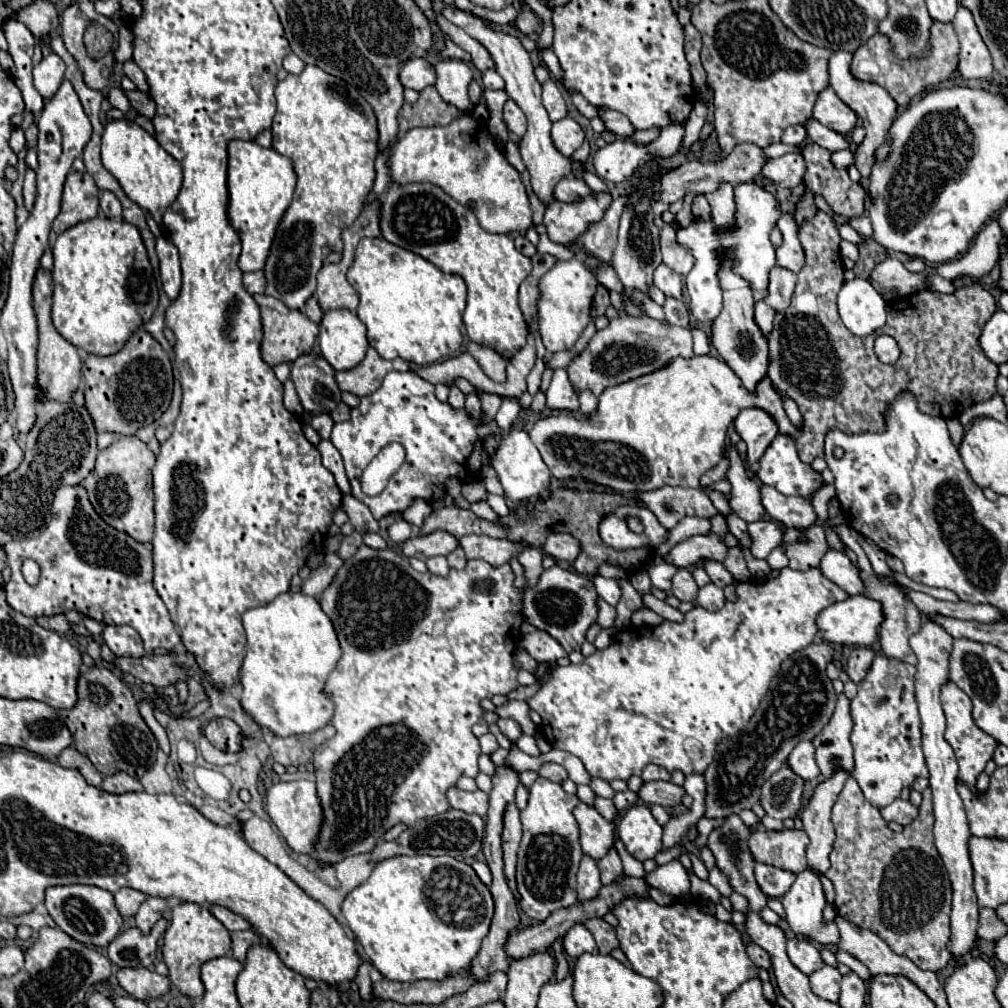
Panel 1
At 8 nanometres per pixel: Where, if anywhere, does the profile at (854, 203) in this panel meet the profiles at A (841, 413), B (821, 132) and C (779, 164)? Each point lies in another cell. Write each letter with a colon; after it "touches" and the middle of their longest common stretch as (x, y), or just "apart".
A: touches (808, 218)
B: touches (819, 145)
C: touches (805, 165)

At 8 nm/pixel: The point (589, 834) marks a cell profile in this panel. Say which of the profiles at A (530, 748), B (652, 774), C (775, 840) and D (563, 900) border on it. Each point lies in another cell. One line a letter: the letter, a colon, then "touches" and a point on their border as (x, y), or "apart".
A: apart
B: apart
C: apart
D: touches (578, 828)

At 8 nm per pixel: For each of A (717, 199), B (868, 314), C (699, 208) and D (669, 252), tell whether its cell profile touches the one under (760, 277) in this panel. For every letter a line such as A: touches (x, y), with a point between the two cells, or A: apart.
A: touches (734, 213)
B: apart
C: touches (702, 220)
D: touches (689, 249)

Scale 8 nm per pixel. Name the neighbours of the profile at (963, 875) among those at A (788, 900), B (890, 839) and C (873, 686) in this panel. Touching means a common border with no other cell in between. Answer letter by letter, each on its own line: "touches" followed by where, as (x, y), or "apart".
A: apart
B: touches (946, 872)
C: touches (920, 723)

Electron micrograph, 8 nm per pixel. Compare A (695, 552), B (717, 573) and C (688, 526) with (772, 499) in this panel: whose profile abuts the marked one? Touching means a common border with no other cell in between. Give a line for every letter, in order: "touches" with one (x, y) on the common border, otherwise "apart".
A: apart
B: apart
C: apart

